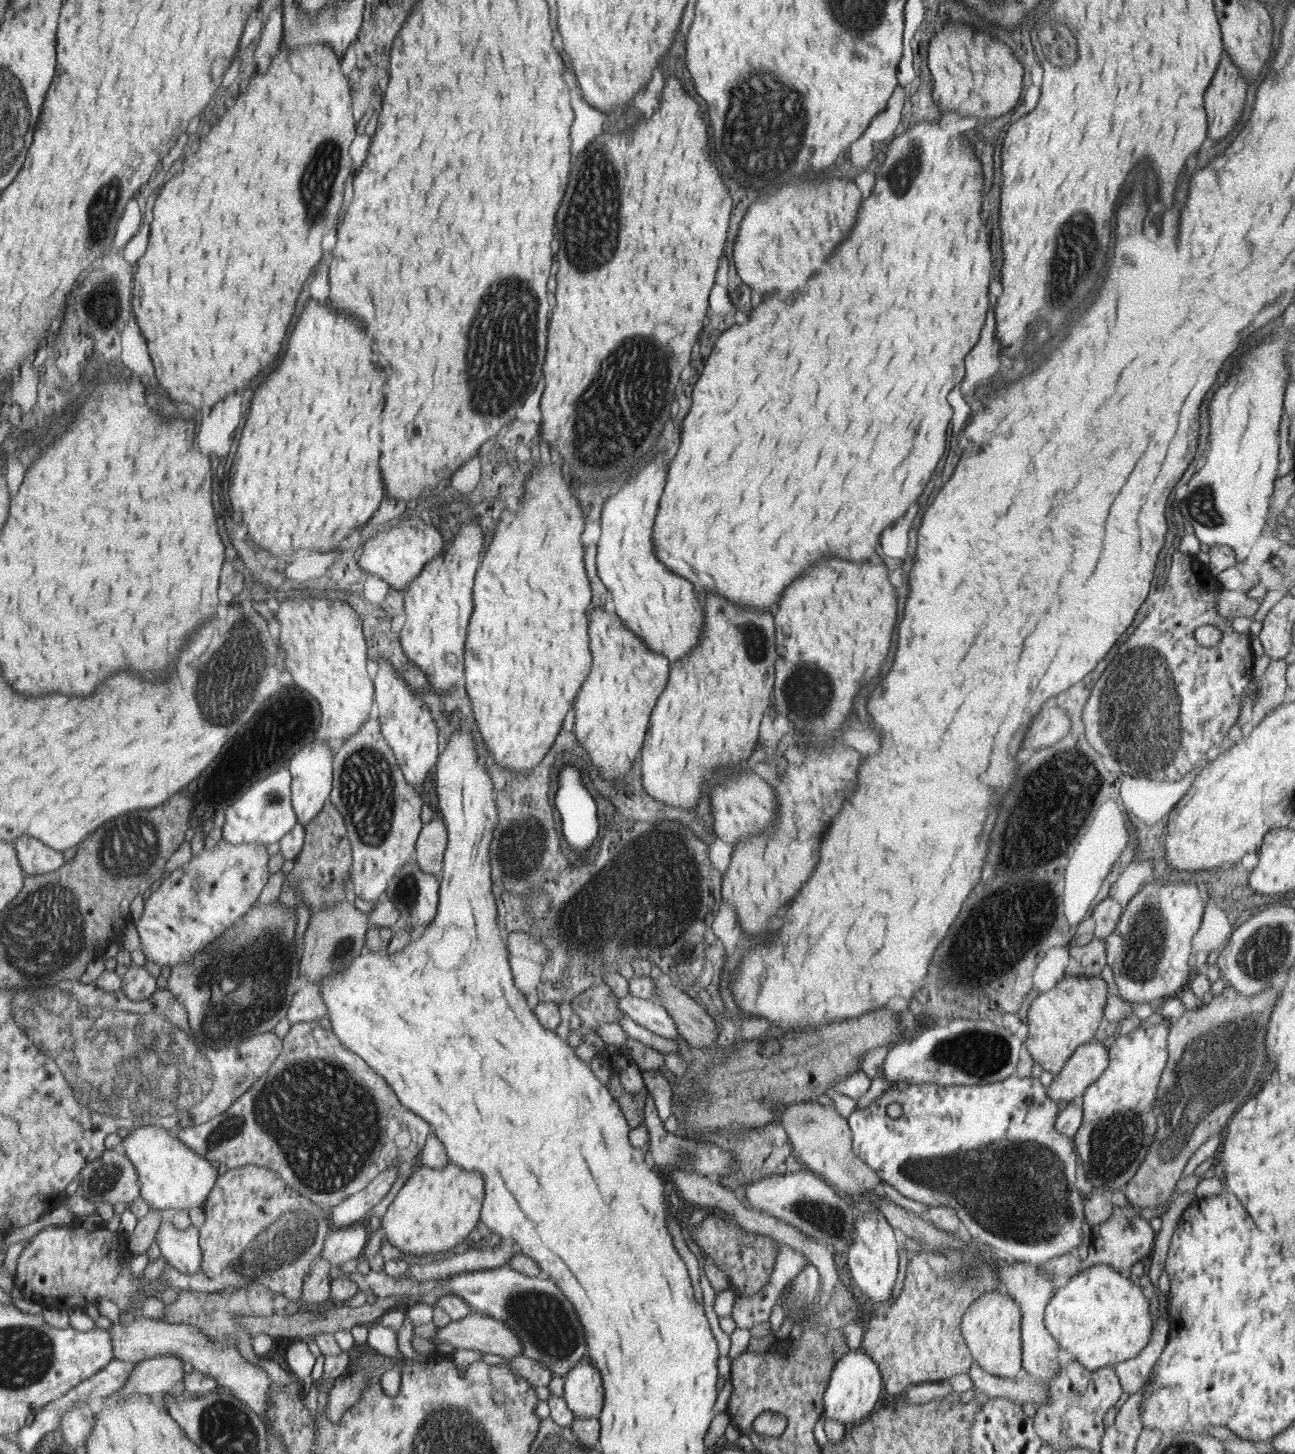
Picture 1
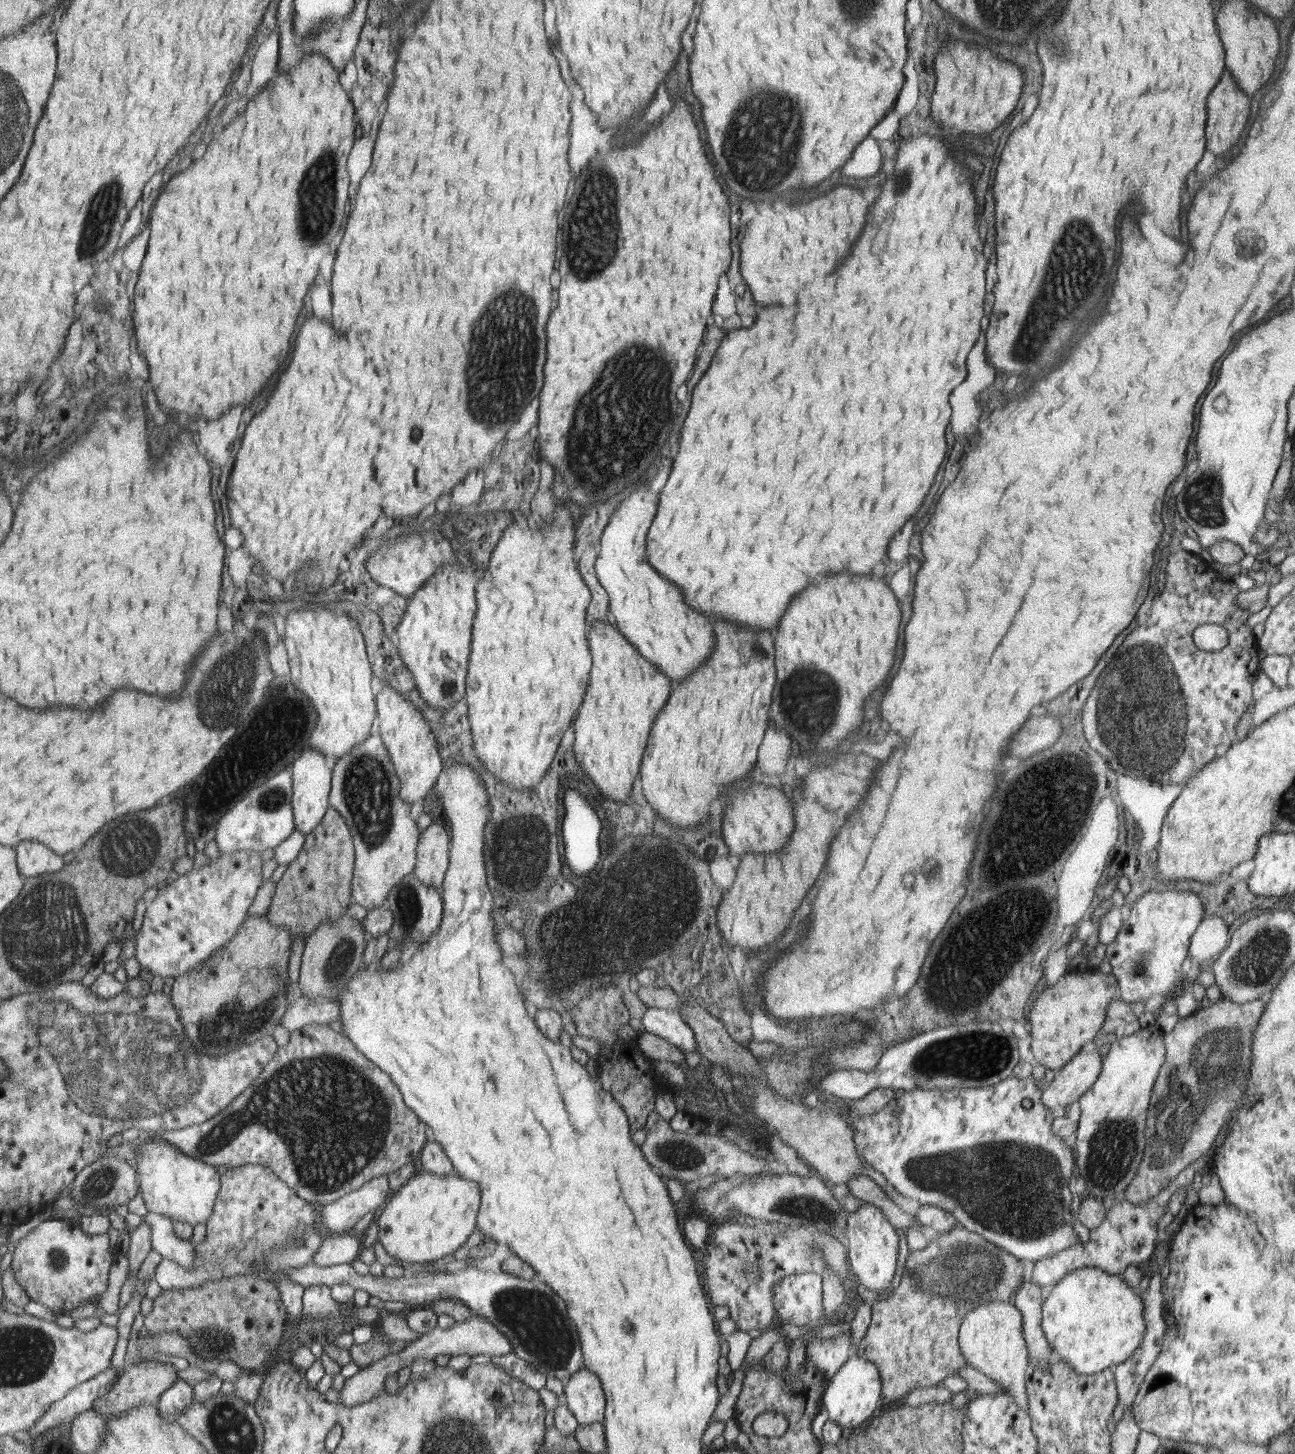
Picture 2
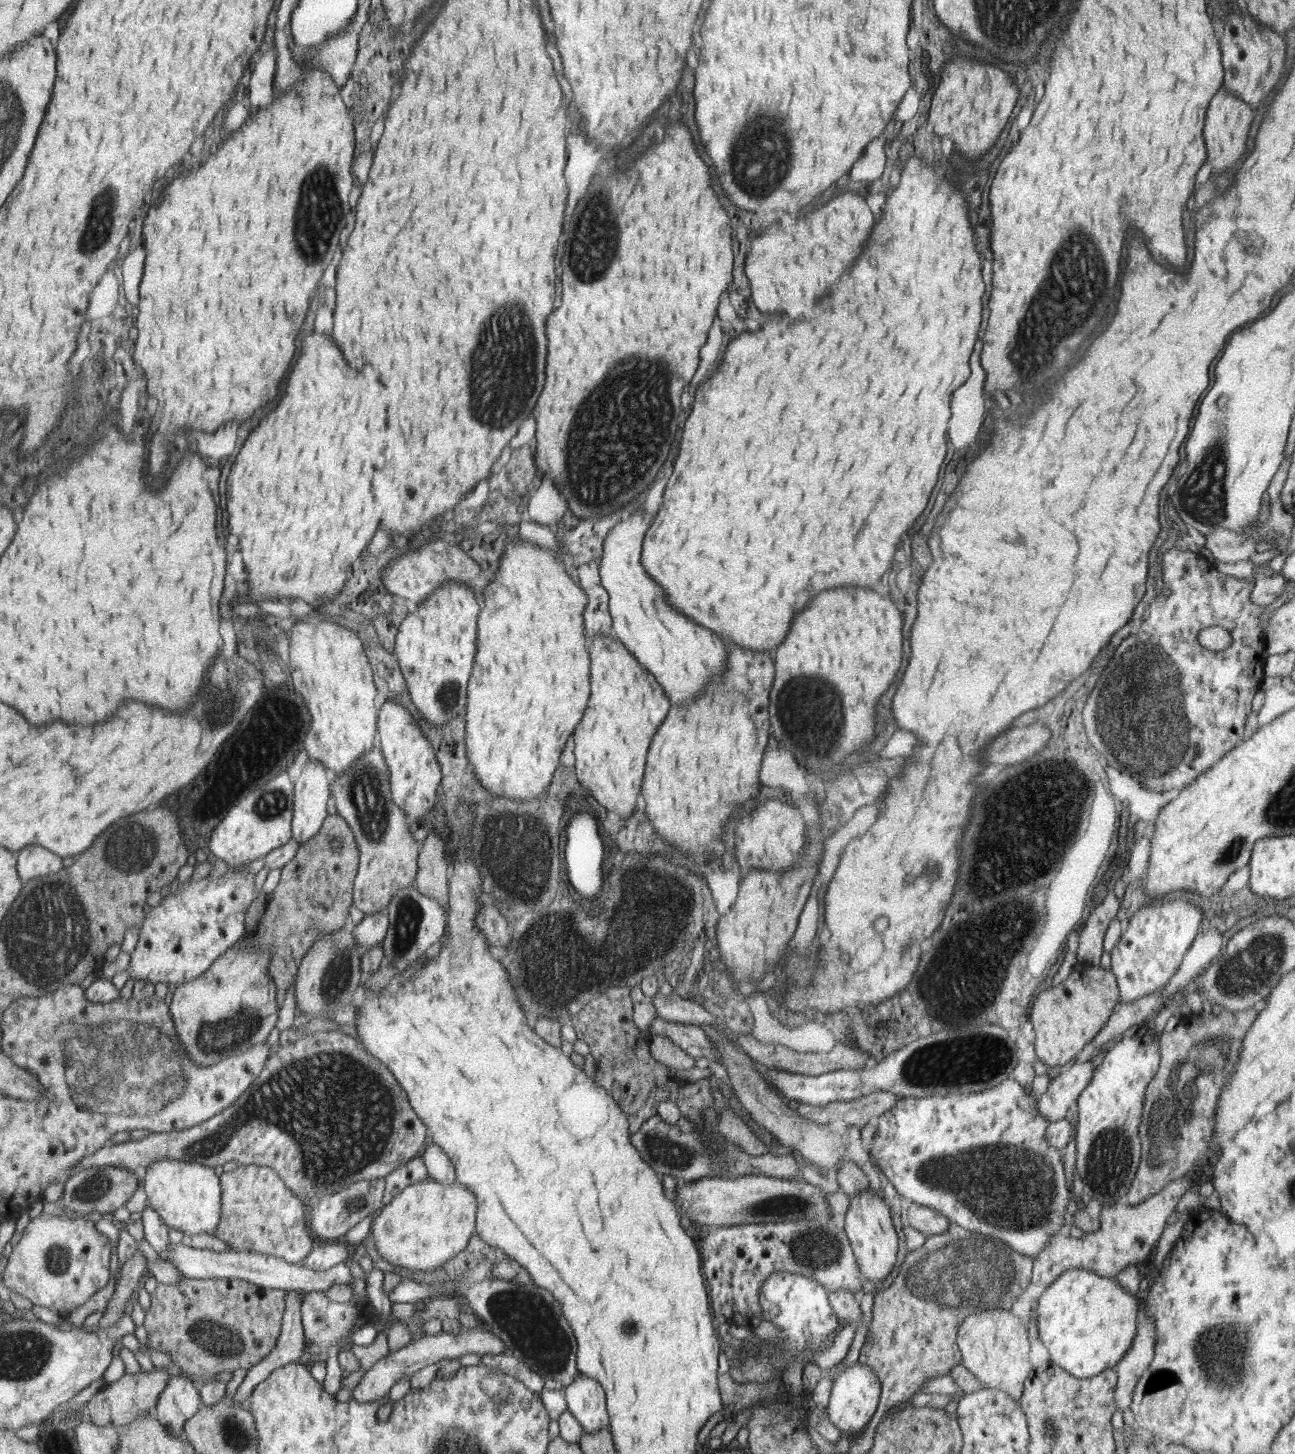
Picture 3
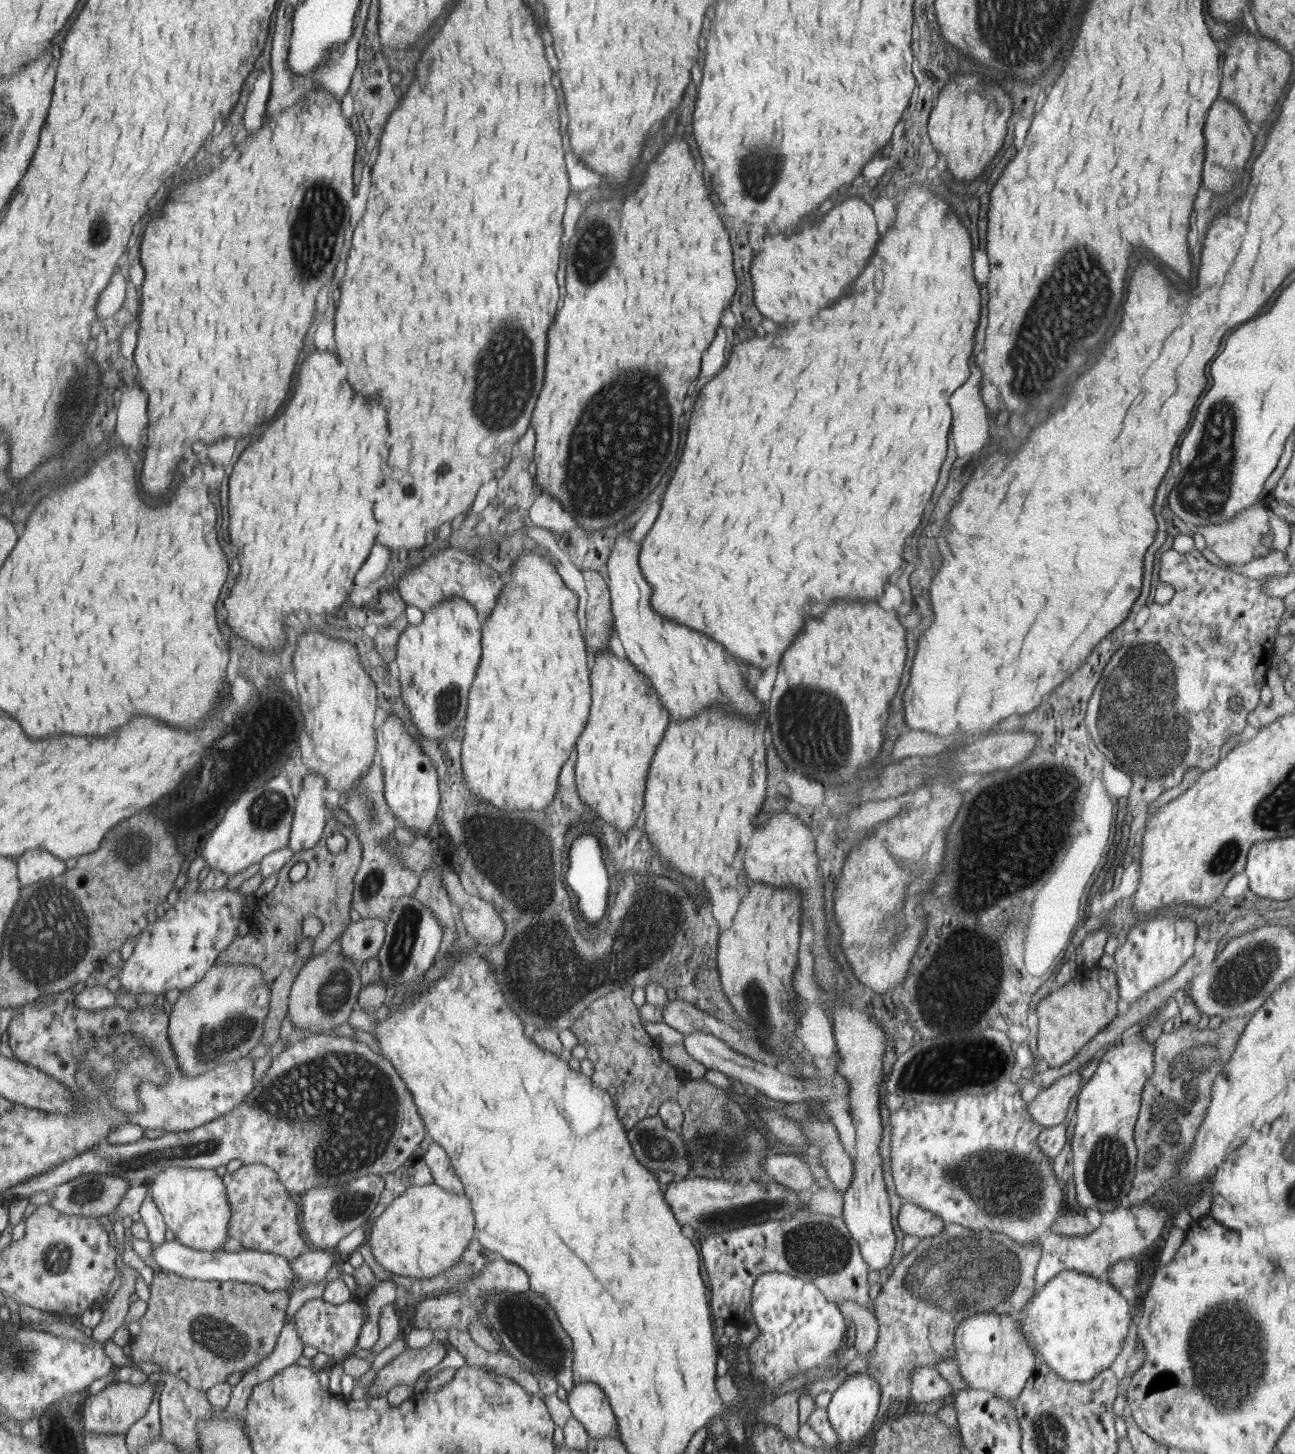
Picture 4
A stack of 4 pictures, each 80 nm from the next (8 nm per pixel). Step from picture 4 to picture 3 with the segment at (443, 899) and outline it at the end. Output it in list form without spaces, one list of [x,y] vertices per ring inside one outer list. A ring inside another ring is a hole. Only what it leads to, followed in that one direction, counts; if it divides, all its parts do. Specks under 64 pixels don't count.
[[[429,833],[423,842],[424,846],[418,857],[418,876],[414,885],[422,894],[440,902],[448,918],[448,880],[446,880],[448,862],[444,858],[444,840],[438,833]]]

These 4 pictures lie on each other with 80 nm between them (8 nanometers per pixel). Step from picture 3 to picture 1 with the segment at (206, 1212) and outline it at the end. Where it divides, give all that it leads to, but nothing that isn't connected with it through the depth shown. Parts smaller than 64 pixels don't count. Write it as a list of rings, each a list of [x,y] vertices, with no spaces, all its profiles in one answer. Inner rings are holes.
[[[132,1126],[130,1134],[124,1139],[124,1146],[126,1156],[135,1166],[141,1192],[140,1197],[147,1208],[158,1211],[190,1211],[193,1208],[204,1208],[206,1201],[209,1200],[209,1194],[216,1184],[216,1176],[218,1176],[216,1170],[210,1168],[209,1160],[186,1146],[184,1142],[178,1142],[176,1138],[172,1138],[163,1126]]]

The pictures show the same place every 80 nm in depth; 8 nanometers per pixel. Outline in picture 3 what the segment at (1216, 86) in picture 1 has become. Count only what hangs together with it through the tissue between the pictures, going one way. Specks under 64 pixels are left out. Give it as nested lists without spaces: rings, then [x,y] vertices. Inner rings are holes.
[[[1221,88],[1212,98],[1206,113],[1203,137],[1207,150],[1207,162],[1212,166],[1211,175],[1220,176],[1228,168],[1234,168],[1241,162],[1246,152],[1248,132],[1254,118],[1254,110],[1250,108],[1241,98],[1236,96],[1227,88]]]

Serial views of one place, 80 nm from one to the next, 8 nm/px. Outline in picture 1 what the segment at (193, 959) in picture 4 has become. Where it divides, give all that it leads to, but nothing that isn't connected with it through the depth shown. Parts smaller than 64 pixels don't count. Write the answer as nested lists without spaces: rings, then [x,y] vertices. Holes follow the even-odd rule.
[[[221,838],[216,847],[211,850],[204,847],[201,853],[194,855],[180,870],[166,874],[144,903],[144,912],[136,925],[140,939],[138,947],[146,960],[161,967],[170,966],[173,970],[174,966],[187,962],[221,937],[225,930],[244,917],[250,906],[258,900],[270,876],[268,860],[270,856],[266,851],[266,844],[261,842],[233,844]]]

